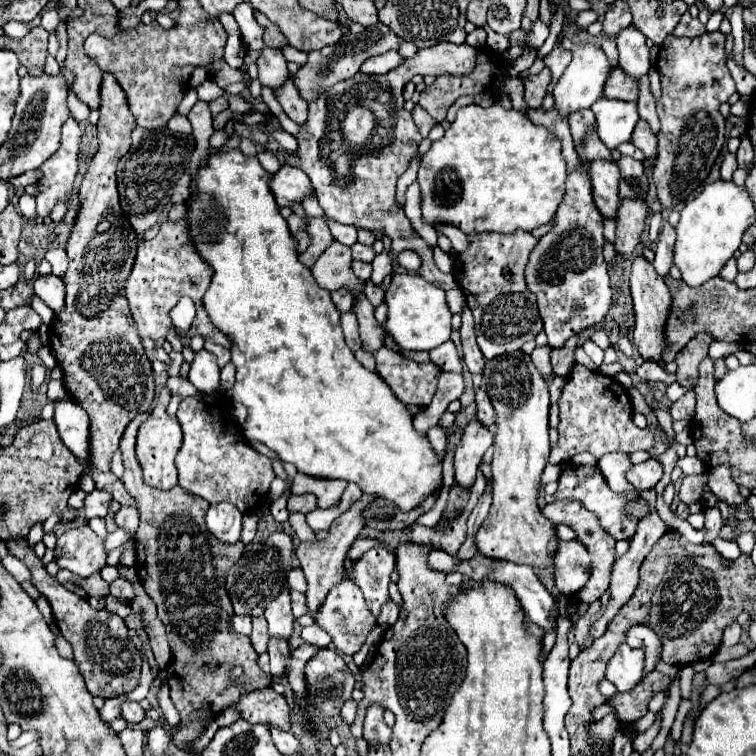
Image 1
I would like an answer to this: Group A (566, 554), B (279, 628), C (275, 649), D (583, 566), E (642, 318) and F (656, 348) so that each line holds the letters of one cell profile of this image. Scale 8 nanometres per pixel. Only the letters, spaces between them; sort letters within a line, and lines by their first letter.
A D
B
C
E F

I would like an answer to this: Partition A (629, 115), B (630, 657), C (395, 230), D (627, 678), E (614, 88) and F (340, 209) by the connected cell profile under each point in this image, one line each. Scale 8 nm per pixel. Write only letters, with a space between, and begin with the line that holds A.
A
B D
C F
E

